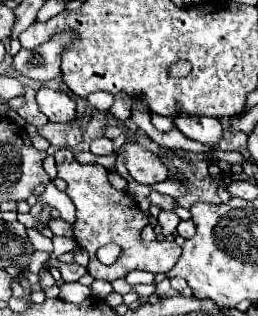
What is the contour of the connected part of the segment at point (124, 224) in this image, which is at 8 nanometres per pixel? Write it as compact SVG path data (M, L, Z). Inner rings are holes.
M59 149L55 151L55 163L57 163L57 177L61 177L67 183L65 193L73 201L77 209L77 221L73 225L75 231L75 241L89 253L91 261L87 271L95 279L103 281L115 281L125 277L129 271L141 269L141 271L151 271L151 273L167 273L175 263L177 257L181 255L181 247L177 243L139 243L139 233L141 229L149 223L149 217L135 205L133 197L127 191L119 191L109 183L109 171L103 165L83 165L75 159L71 149ZM111 243L121 247L121 255L113 265L103 265L95 253L99 247Z

